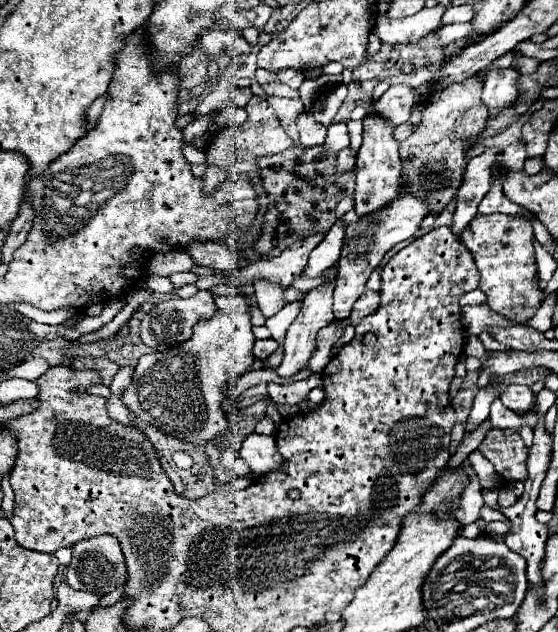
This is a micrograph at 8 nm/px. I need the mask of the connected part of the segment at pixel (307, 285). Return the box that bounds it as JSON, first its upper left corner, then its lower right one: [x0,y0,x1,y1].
[291,274,336,293]

